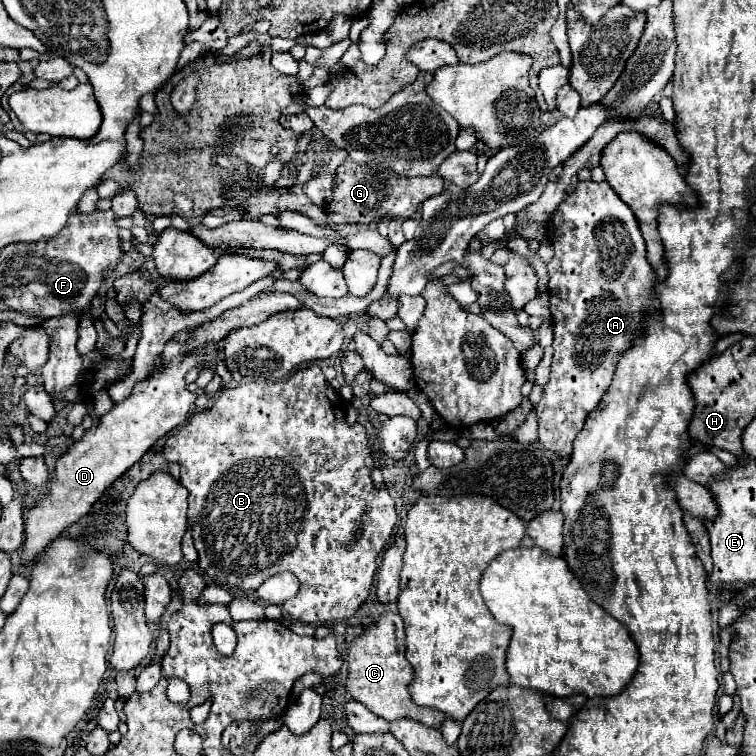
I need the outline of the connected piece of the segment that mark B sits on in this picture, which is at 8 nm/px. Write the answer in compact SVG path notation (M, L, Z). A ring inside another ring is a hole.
M308 365L298 369L292 377L278 383L242 383L232 389L220 391L214 405L204 411L196 411L188 417L186 425L176 429L164 445L164 459L180 465L180 483L188 489L188 525L194 533L194 545L198 551L198 565L204 575L208 575L214 583L234 589L258 589L260 583L264 583L268 577L278 575L280 571L292 571L300 579L300 591L296 597L288 599L282 607L288 613L288 617L298 619L302 623L310 625L332 625L338 619L352 617L358 607L368 599L374 571L378 567L378 555L384 549L392 527L396 523L396 507L394 499L386 491L386 487L376 489L370 471L374 469L374 461L370 455L366 431L362 425L346 423L346 407L348 403L340 397L338 391L332 389L322 375L322 369L318 365Z

